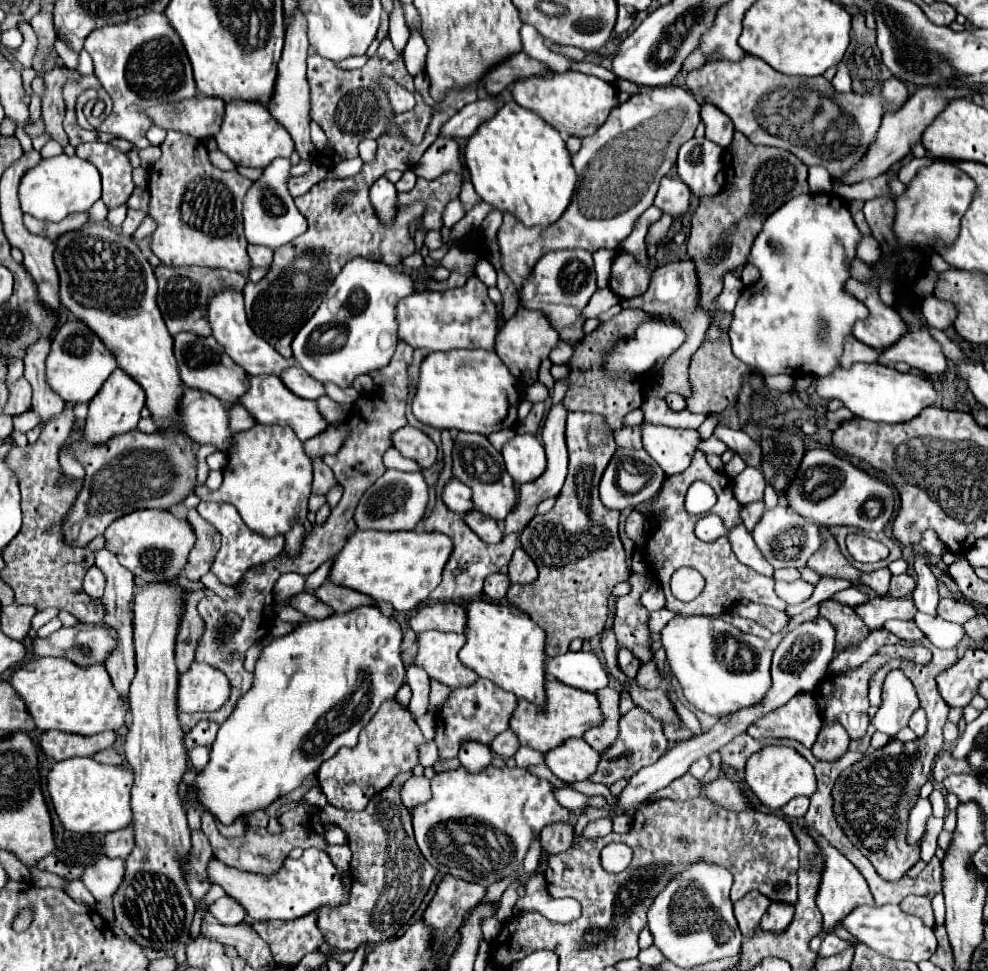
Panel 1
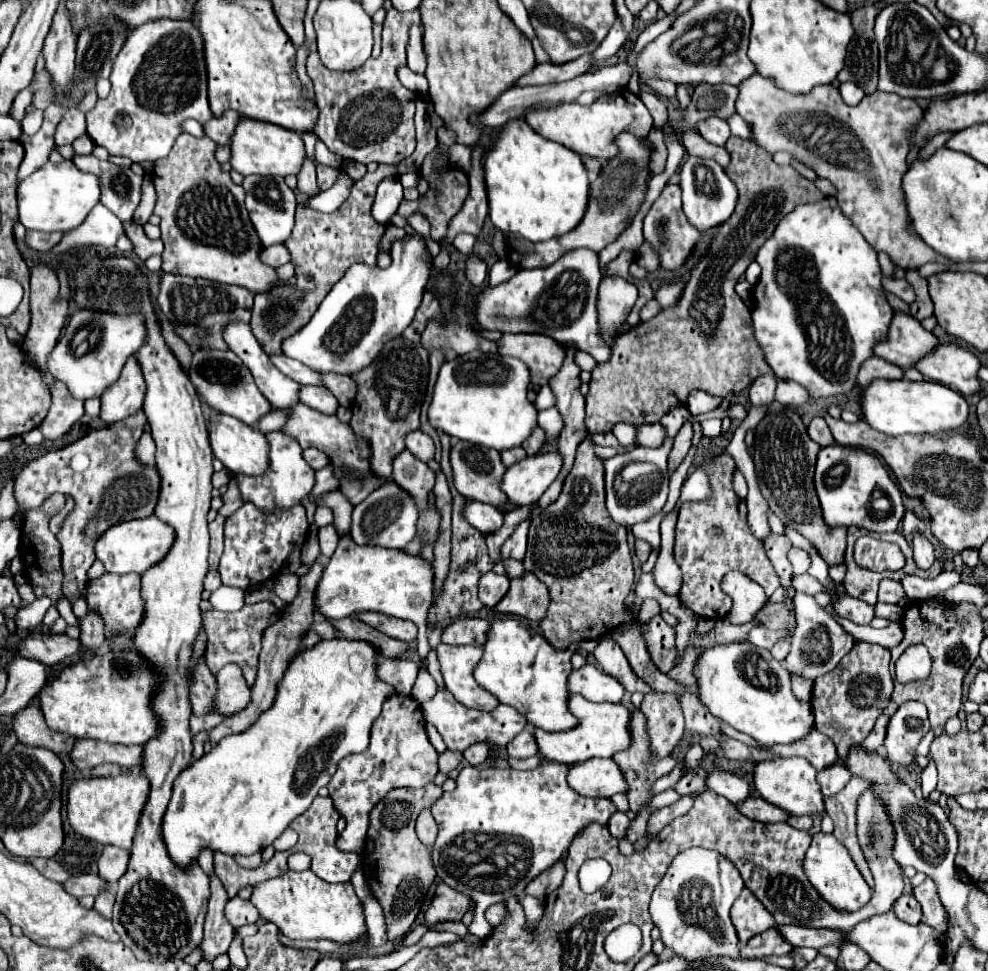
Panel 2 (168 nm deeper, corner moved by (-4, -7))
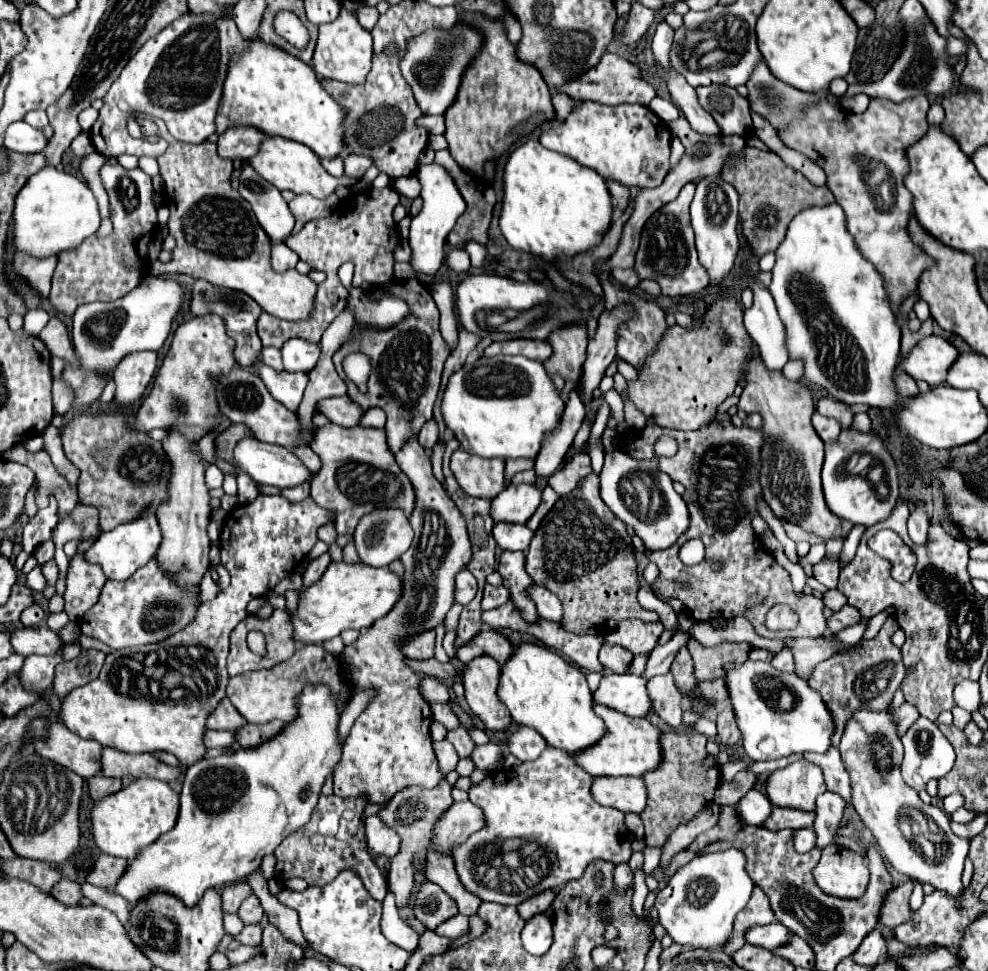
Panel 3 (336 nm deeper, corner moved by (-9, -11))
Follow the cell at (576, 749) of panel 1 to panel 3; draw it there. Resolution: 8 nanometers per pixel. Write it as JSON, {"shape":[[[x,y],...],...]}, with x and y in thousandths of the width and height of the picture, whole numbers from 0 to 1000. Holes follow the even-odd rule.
{"shape":[[[601,801],[599,822],[611,830],[648,838],[654,830],[654,809],[650,801]]]}

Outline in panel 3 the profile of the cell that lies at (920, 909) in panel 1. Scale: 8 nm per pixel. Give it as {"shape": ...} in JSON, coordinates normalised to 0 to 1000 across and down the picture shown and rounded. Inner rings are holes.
{"shape":[[[919,906],[915,910],[911,910],[909,915],[905,915],[895,927],[889,950],[893,954],[899,954],[899,956],[907,956],[907,954],[919,950],[919,945],[925,941],[925,937],[919,931],[921,921],[923,921],[923,906]]]}

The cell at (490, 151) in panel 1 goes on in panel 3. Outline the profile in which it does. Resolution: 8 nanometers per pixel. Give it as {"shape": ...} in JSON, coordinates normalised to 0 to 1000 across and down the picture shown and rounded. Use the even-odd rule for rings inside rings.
{"shape":[[[534,142],[532,146],[528,146],[514,161],[514,165],[510,169],[508,187],[510,187],[510,192],[508,192],[506,237],[518,255],[538,260],[561,272],[563,268],[567,268],[571,264],[581,264],[585,260],[591,260],[591,257],[607,251],[609,243],[617,235],[621,214],[619,214],[619,206],[617,206],[611,183],[603,175],[589,171],[581,163],[575,163],[567,157],[559,157],[559,154],[551,152],[540,142]]]}

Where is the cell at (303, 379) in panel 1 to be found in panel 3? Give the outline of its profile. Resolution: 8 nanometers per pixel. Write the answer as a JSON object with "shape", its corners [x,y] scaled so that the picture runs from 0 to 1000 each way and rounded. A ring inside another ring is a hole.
{"shape":[[[352,408],[344,410],[328,410],[322,414],[322,424],[328,426],[334,435],[342,439],[360,439],[366,430],[366,422],[360,414],[356,414]]]}

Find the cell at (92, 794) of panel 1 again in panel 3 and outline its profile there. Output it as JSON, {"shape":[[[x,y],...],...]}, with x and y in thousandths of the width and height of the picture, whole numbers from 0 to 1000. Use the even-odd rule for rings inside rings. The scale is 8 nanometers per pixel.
{"shape":[[[134,803],[123,814],[95,824],[91,847],[97,871],[111,882],[121,882],[130,888],[142,875],[158,867],[166,857],[174,855],[180,842],[180,816],[162,803]]]}

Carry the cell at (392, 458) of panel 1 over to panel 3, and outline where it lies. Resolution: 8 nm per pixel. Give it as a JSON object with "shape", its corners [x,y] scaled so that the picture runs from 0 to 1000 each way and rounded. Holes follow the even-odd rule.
{"shape":[[[415,453],[413,459],[401,468],[401,478],[415,492],[421,509],[421,521],[415,529],[419,558],[405,575],[411,585],[407,593],[409,612],[389,636],[358,663],[348,667],[348,676],[358,690],[360,706],[364,711],[379,706],[383,709],[383,717],[374,721],[372,729],[360,739],[348,764],[346,783],[338,795],[340,820],[364,820],[372,822],[374,828],[391,828],[401,816],[413,809],[441,812],[449,801],[435,760],[437,733],[423,711],[425,696],[407,682],[409,674],[403,669],[403,663],[409,655],[441,647],[449,641],[451,630],[460,622],[460,593],[478,573],[470,533],[447,498],[439,492],[435,472],[429,468],[423,453]]]}

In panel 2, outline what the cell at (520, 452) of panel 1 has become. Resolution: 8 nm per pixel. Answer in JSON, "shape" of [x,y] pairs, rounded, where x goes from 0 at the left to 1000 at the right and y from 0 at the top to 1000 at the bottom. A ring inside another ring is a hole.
{"shape":[[[558,463],[554,468],[533,470],[529,476],[517,480],[507,496],[507,505],[513,509],[513,515],[521,521],[541,519],[556,498],[566,490],[570,480],[570,468]]]}

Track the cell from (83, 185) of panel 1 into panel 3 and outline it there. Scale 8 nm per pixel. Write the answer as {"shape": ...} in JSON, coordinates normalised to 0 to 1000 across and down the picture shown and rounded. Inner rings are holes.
{"shape":[[[55,171],[43,173],[28,183],[24,194],[16,202],[14,214],[14,253],[32,264],[47,266],[61,262],[63,257],[77,255],[93,243],[101,233],[101,220],[97,204],[91,192],[69,177],[59,177]]]}

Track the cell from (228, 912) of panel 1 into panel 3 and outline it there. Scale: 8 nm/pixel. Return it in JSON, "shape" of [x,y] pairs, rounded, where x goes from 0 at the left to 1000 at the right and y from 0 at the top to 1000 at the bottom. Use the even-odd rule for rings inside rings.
{"shape":[[[255,921],[255,923],[251,923],[247,929],[245,929],[245,933],[243,933],[243,937],[241,937],[241,943],[243,943],[243,947],[251,954],[251,952],[261,952],[263,947],[265,947],[265,943],[267,943],[267,937],[265,937],[265,933],[263,933],[263,927]]]}

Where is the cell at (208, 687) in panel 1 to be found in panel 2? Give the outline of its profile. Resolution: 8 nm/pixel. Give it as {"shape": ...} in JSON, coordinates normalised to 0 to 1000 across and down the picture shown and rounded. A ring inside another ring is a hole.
{"shape":[[[230,684],[220,694],[220,725],[222,735],[240,735],[254,723],[254,709],[240,684]]]}

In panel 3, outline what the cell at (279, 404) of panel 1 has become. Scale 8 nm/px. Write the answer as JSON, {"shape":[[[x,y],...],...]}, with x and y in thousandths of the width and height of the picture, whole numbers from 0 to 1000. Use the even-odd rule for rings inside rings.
{"shape":[[[340,439],[320,441],[314,461],[324,470],[326,484],[316,492],[314,513],[322,521],[340,527],[340,548],[356,552],[362,536],[381,523],[407,523],[415,531],[419,523],[419,505],[411,488],[401,480],[391,457],[391,445],[385,441]]]}

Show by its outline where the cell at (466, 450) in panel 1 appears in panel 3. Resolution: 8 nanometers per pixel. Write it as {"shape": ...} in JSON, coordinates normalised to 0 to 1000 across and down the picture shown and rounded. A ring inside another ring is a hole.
{"shape":[[[464,461],[457,468],[455,484],[460,486],[466,503],[480,513],[502,513],[510,505],[510,474],[486,472]]]}

